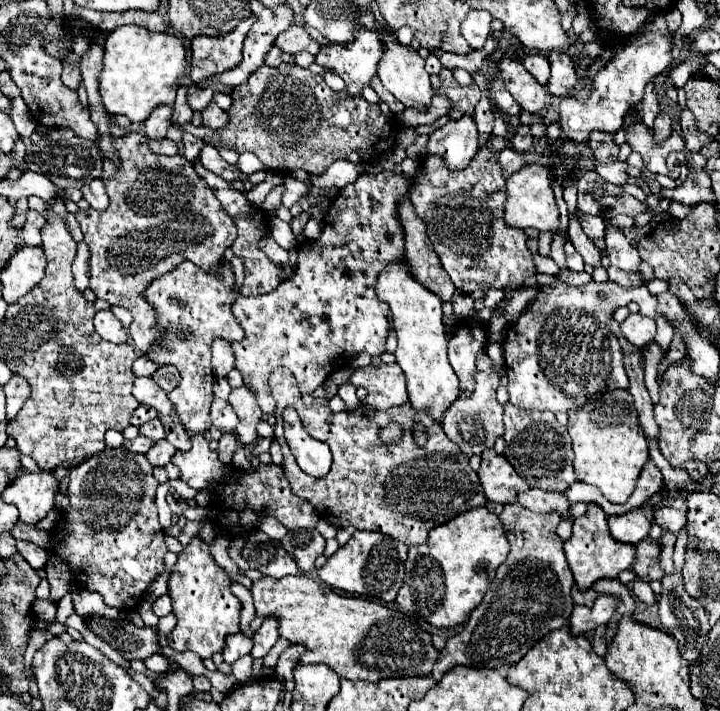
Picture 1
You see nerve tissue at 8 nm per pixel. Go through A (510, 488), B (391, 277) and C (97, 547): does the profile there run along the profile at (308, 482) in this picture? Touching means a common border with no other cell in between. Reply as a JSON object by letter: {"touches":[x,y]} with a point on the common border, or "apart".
{"A":{"touches":[481,486]},"B":{"touches":[424,410]},"C":"apart"}

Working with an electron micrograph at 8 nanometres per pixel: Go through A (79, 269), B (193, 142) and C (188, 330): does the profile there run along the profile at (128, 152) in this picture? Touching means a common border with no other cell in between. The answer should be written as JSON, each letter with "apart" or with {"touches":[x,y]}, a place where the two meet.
{"A":{"touches":[89,260]},"B":{"touches":[186,158]},"C":{"touches":[155,309]}}

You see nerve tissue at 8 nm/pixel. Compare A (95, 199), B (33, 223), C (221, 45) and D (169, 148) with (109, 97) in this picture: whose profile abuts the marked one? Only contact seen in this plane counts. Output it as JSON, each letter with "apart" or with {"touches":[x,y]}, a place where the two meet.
{"A":"apart","B":"apart","C":{"touches":[188,65]},"D":"apart"}

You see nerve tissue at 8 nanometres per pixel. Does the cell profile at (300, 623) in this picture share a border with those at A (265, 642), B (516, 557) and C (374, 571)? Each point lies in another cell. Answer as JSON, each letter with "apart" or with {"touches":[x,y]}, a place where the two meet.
{"A":{"touches":[278,622]},"B":{"touches":[433,663]},"C":{"touches":[325,584]}}

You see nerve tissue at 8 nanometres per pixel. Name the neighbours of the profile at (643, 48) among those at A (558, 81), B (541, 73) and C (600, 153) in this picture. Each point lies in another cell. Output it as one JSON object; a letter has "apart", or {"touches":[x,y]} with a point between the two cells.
{"A":{"touches":[565,95]},"B":"apart","C":{"touches":[598,131]}}

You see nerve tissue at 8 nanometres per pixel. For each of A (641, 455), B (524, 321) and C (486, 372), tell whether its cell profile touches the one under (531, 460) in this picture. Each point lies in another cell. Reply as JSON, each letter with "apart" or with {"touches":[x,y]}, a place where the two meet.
{"A":{"touches":[573,452]},"B":{"touches":[531,410]},"C":{"touches":[503,421]}}

